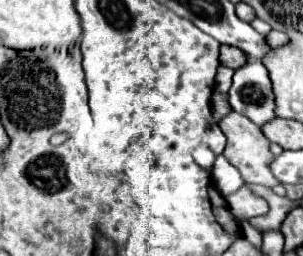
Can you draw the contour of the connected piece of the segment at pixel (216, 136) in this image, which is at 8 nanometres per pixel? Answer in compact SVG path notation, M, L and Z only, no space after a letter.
M214 123L214 125L210 125L210 129L206 131L206 137L204 137L204 141L206 141L206 145L216 153L216 155L220 155L222 151L224 151L224 145L226 145L226 137L224 137L224 133L222 133L222 129Z

